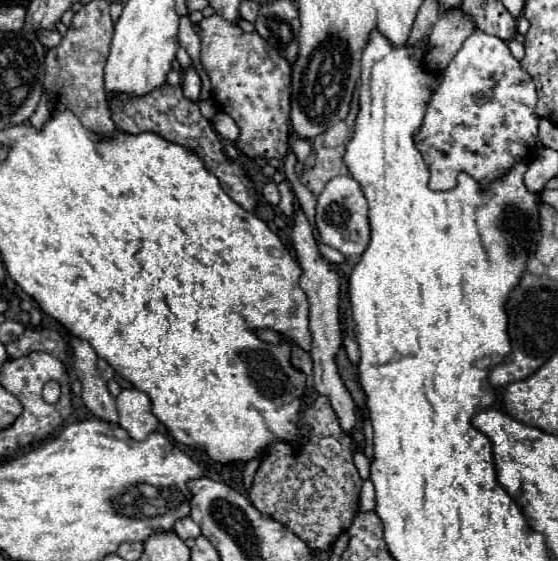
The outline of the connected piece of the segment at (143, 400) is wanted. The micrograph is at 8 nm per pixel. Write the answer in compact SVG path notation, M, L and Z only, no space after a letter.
M122 389L116 397L118 425L124 427L132 439L144 441L158 427L158 419L150 411L150 399L138 389Z

